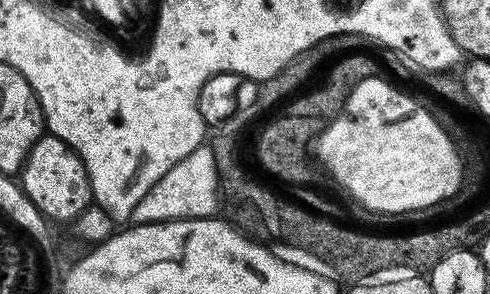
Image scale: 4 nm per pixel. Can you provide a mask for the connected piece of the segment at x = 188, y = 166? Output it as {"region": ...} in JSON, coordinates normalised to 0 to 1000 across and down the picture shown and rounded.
{"region":[[[412,500],[390,514],[382,541],[365,541],[284,690],[276,690],[271,765],[314,765],[327,752],[349,752],[355,745],[400,745],[406,738],[433,741],[435,724],[447,701],[447,633],[443,626],[443,571],[435,537],[435,510],[427,500]]]}

